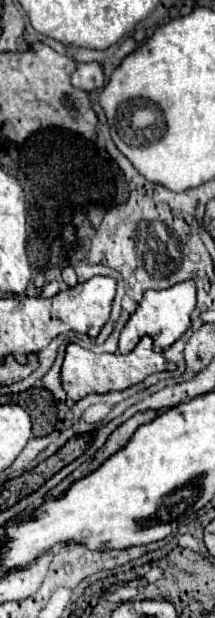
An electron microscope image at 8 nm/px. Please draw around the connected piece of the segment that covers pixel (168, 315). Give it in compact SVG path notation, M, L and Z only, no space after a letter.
M183 281L183 283L177 283L177 285L163 289L163 291L155 291L155 289L145 291L143 301L139 303L137 311L127 321L125 329L121 331L119 351L123 355L131 353L135 349L135 345L139 343L139 339L143 335L149 335L155 341L155 351L161 353L163 349L173 345L191 327L189 315L191 315L193 309L195 309L195 283L193 281Z

